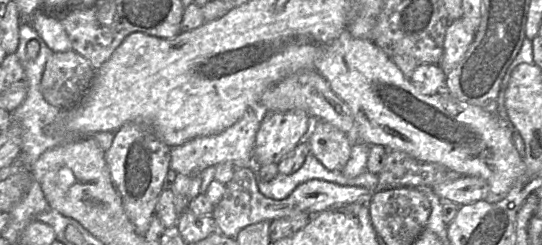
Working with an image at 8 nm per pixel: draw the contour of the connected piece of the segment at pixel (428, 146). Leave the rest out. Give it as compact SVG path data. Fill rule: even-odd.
M347 30L325 49L315 70L350 107L362 143L399 150L417 160L448 167L463 176L480 177L489 185L485 198L488 203L505 198L526 171L525 162L513 144L514 129L502 122L497 113L491 114L479 106L462 102L446 90L434 95L423 94L404 76L393 59L370 40L355 38Z

